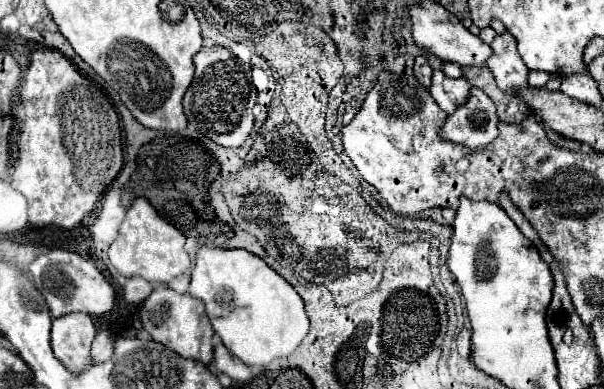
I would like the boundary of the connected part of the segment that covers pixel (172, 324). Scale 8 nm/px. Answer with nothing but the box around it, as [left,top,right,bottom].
[139,288,213,364]

